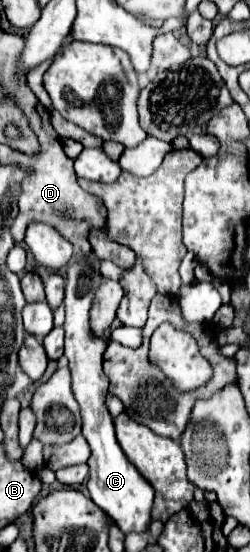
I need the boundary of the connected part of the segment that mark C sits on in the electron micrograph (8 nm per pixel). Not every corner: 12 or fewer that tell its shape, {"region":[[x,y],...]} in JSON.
{"region":[[67,268],[65,358],[89,494],[123,534],[151,520],[153,486],[121,450],[105,406],[107,340],[89,328],[99,270]]}

